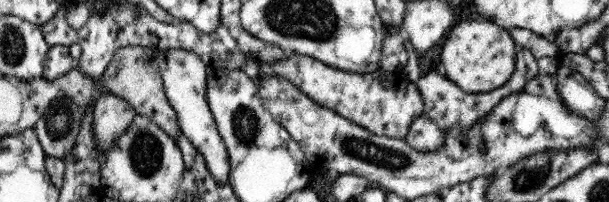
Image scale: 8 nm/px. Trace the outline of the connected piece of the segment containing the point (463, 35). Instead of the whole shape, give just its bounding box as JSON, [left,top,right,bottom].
[441,21,517,93]

